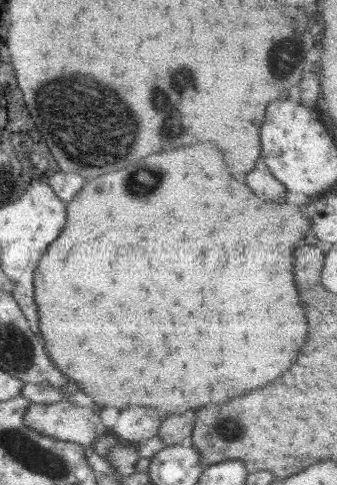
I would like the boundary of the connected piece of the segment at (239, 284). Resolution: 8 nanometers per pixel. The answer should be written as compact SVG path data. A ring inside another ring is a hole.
M203 142L195 146L181 146L177 150L161 154L151 154L135 166L99 178L91 178L83 186L83 190L75 194L75 198L66 205L67 222L59 236L47 246L35 270L34 299L40 314L40 333L41 338L45 340L45 351L57 365L57 370L61 371L70 382L77 382L91 396L96 406L101 408L117 406L121 410L137 404L143 404L145 407L155 406L163 408L162 416L165 418L181 414L191 406L198 409L209 402L225 402L233 396L243 396L243 392L247 394L251 390L259 390L267 382L279 378L285 370L289 370L299 350L305 346L309 324L301 307L300 292L295 283L293 250L295 244L303 241L305 234L311 231L312 219L305 217L307 210L303 211L299 206L293 206L289 202L279 204L257 198L247 184L241 184L235 178L231 178L229 168L221 158L221 148L217 144ZM261 224L263 226L269 224L281 230L261 230ZM245 228L259 230L259 240L257 242L251 242L251 238L247 240ZM211 272L217 272L217 276L233 276L233 278L213 278Z

